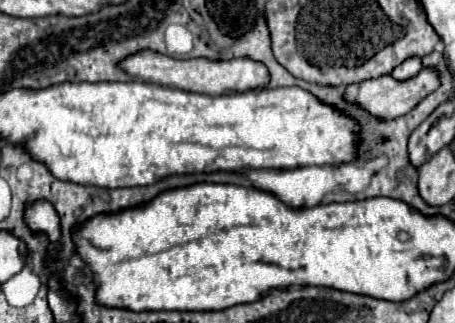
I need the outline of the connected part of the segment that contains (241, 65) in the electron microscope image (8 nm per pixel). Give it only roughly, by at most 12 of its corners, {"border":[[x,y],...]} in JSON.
{"border":[[151,50],[123,70],[199,94],[257,90],[267,68],[249,58],[175,60]]}

